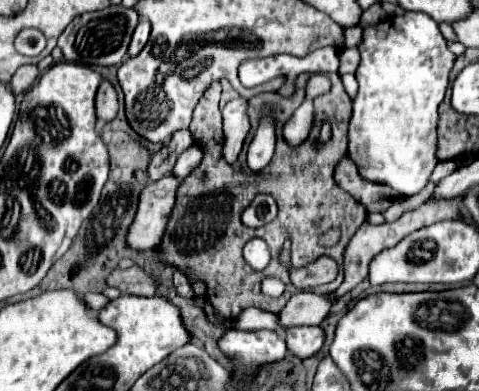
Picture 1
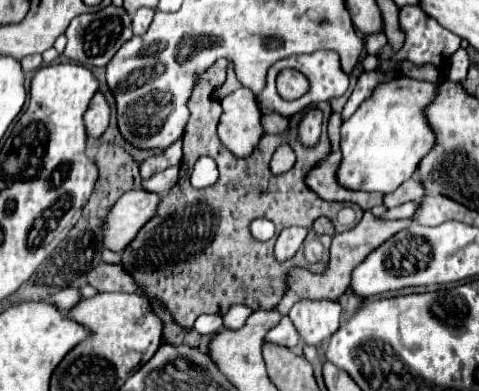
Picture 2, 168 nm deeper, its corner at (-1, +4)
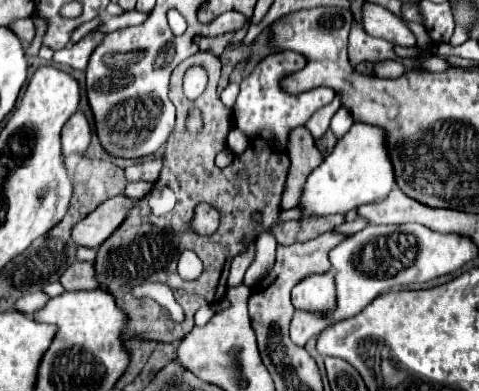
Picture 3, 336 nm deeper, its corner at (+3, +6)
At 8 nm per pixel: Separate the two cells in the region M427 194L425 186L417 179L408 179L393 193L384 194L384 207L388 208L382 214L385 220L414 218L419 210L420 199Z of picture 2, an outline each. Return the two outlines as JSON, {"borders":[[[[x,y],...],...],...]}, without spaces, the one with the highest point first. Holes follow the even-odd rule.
{"borders":[[[[408,179],[399,186],[393,193],[384,194],[384,207],[391,209],[392,207],[398,207],[403,203],[409,201],[420,202],[420,199],[427,194],[425,186],[417,179]]],[[[409,201],[398,205],[398,207],[392,207],[387,209],[385,213],[382,214],[383,219],[385,220],[399,220],[403,218],[414,218],[416,212],[418,212],[420,202]]]]}

